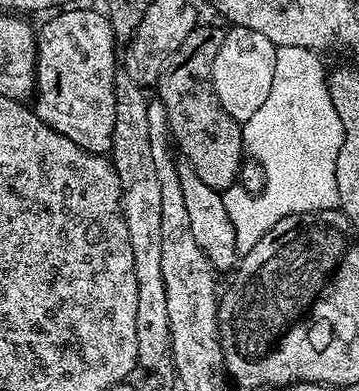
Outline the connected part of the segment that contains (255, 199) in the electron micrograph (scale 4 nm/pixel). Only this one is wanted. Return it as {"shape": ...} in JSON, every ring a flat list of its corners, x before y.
{"shape":[[280,46,276,50,276,74,272,77,272,91,264,106,252,114,242,124,242,143,245,151,252,155,253,163,262,168,266,182,261,192,255,194,247,188,235,186,222,193,224,210,232,220,232,230,236,234,236,246,244,254,280,222,280,218,297,212,319,212,329,208,338,208,338,191,336,190,336,154,340,154,343,131,336,106,328,94,327,69,322,69,322,60,317,51,304,46]]}

